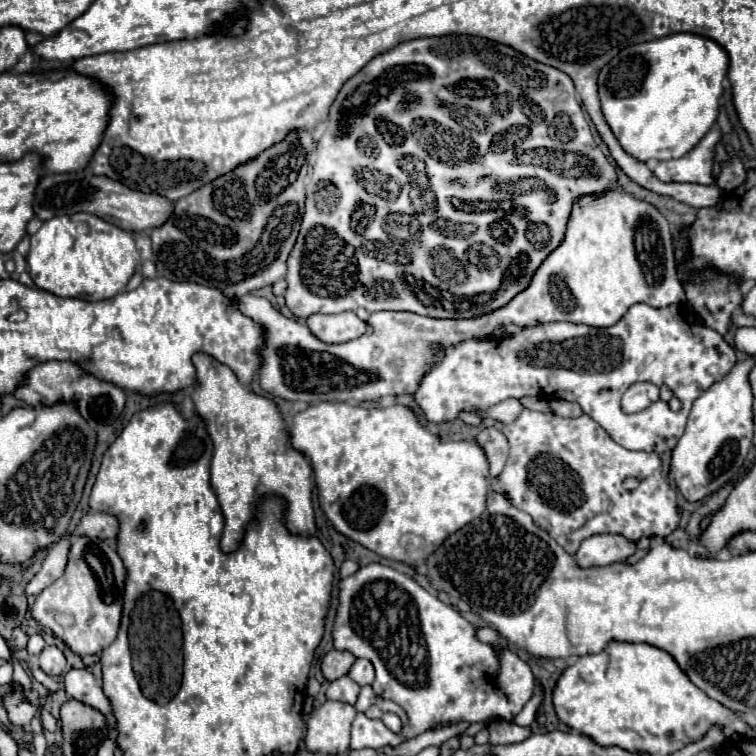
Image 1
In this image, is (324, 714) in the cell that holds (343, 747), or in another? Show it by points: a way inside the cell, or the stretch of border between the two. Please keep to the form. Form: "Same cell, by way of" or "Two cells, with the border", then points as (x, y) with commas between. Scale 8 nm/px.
Same cell, by way of (343, 736)

